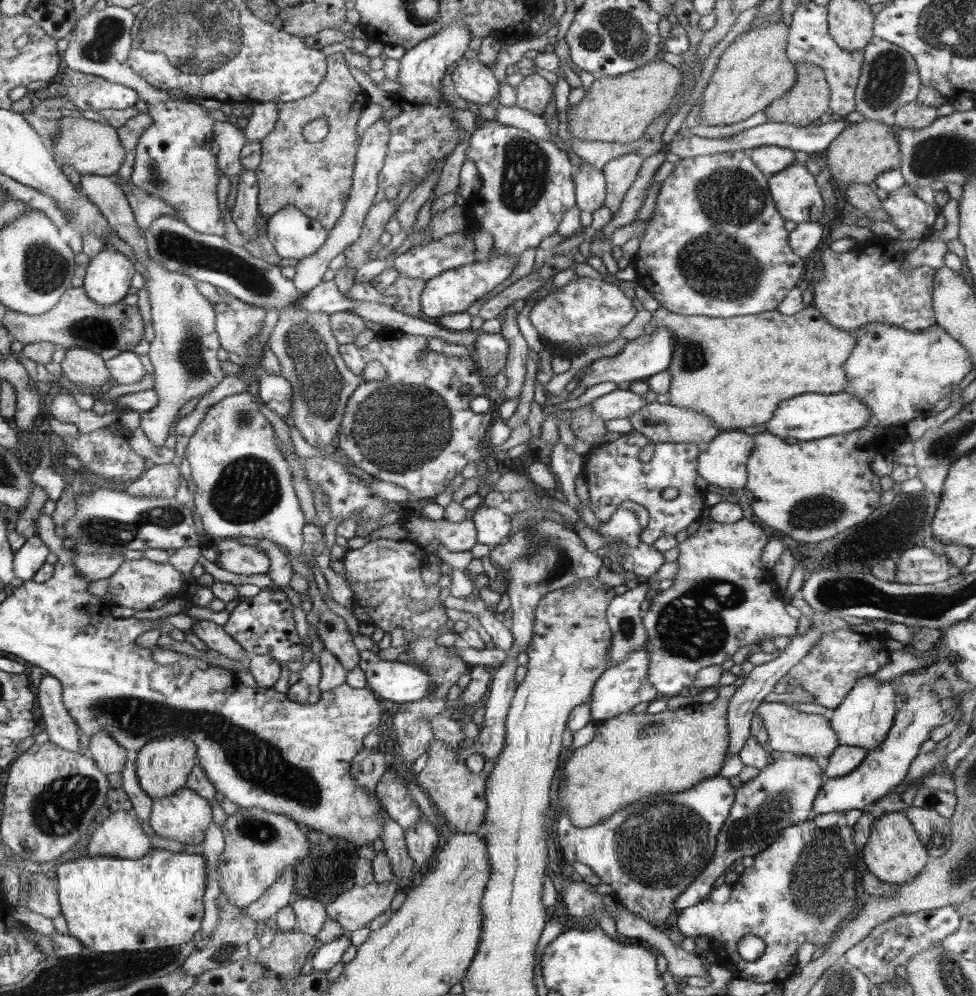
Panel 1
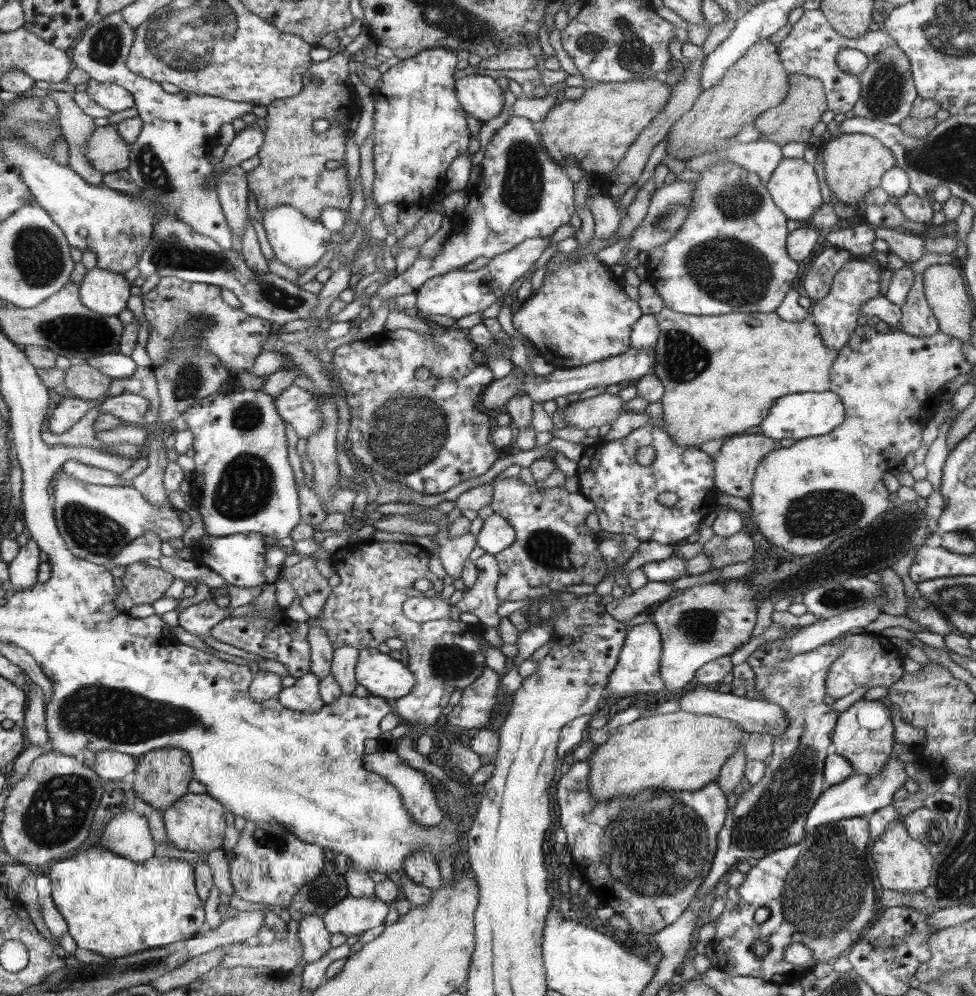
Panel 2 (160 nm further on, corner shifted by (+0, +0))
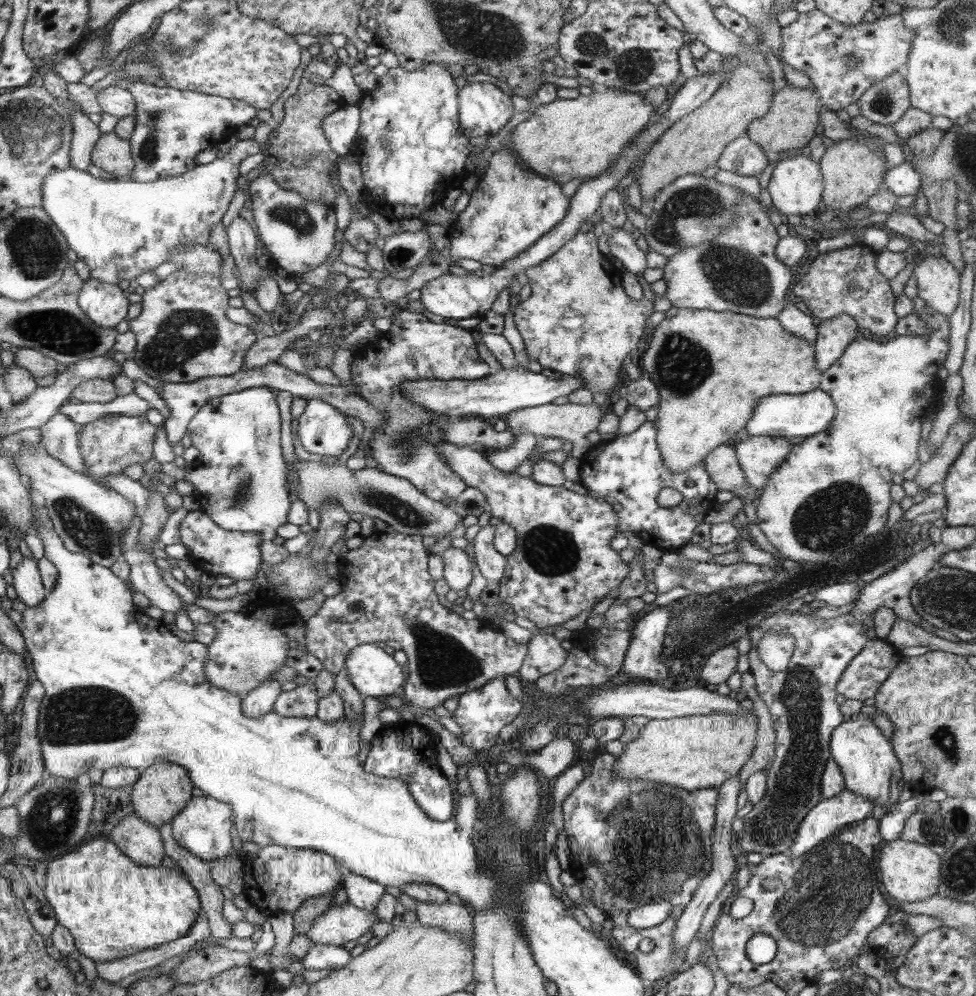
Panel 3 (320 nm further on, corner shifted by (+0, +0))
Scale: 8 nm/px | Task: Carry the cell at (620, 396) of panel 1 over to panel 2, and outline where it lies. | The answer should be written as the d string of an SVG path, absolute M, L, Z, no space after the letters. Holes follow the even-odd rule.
M602 392L588 399L579 399L563 409L566 427L588 430L601 427L616 420L622 413L622 401L619 395Z

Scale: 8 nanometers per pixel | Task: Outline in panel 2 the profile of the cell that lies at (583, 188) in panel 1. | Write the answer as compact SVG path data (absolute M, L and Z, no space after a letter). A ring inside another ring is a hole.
M597 193L589 203L595 220L595 238L610 241L612 235L620 228L623 216L614 205L612 197L608 195Z

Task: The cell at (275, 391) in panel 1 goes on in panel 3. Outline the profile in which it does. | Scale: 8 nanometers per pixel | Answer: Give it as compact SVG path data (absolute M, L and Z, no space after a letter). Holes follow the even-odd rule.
M307 399L307 407L298 419L298 438L300 444L310 452L315 459L320 457L340 457L342 452L348 448L348 444L352 440L352 425L348 424L345 414L334 408L334 405L328 404L326 401Z

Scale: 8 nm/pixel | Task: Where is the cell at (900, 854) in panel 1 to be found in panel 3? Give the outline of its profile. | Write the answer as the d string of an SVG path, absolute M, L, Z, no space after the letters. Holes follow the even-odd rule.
M899 838L884 842L878 849L876 858L877 872L890 898L898 902L918 902L937 894L941 882L942 859L930 847Z

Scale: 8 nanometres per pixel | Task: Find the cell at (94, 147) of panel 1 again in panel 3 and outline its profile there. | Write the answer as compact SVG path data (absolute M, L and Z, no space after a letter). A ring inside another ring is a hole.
M114 131L101 133L91 152L91 162L114 177L128 177L135 168L132 145Z

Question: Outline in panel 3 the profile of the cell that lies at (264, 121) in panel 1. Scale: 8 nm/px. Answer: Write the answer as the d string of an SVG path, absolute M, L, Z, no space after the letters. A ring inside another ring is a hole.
M255 139L239 140L221 159L196 165L192 170L173 177L147 183L132 180L129 176L102 179L76 167L54 170L43 180L42 208L49 213L78 258L88 265L91 278L108 284L122 282L126 285L164 264L171 258L171 252L179 246L208 245L210 231L222 220L230 200L238 190L236 178L240 174L240 162L261 152L260 147L261 144Z

